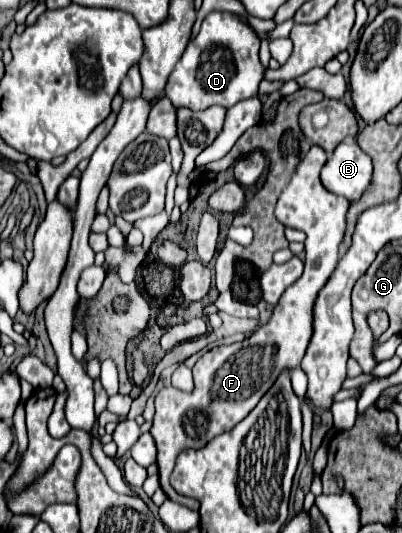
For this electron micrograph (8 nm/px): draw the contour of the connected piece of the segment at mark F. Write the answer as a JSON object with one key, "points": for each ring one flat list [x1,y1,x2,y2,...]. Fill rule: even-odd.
{"points":[[312,145,306,157,290,175,274,209,274,215,282,225,306,233,302,277,284,291,278,305,274,307,270,321,260,325,248,339,234,345,214,347,198,359,198,363,192,367,194,389,190,393,166,385,154,397,156,413,150,435,154,437,158,449,156,463,160,473,160,487,170,501,180,503,192,511,198,511,200,503,196,499,176,495,176,491,172,491,168,483,172,467,176,463,176,455,184,449,200,449,206,445,206,441,224,431,230,431,236,423,240,423,272,387,284,367,294,369,296,365,300,365,310,343,314,301,318,297,318,291,336,269,340,239,344,237,344,213,348,211,348,201,344,197,332,195,320,183,320,167,324,165,324,159,326,151]]}

